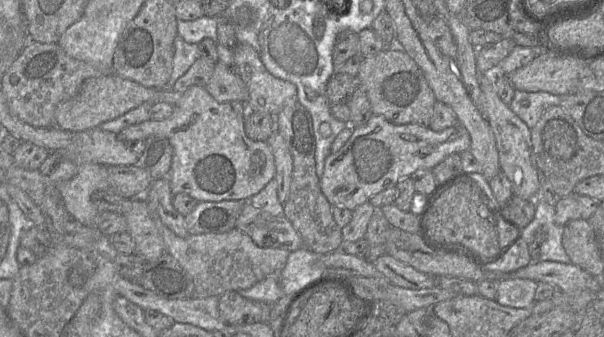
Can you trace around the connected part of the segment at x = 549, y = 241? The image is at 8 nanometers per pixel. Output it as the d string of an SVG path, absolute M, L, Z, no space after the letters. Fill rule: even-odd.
M536 200L533 220L523 229L520 237L529 245L540 236L539 261L554 261L571 263L562 245L562 235L565 226L555 223L555 207L544 200Z

